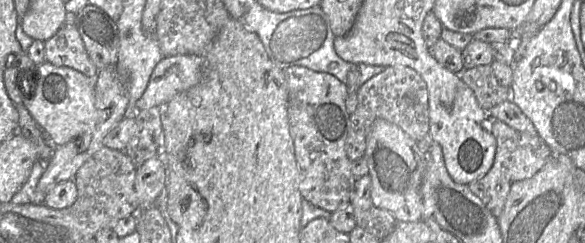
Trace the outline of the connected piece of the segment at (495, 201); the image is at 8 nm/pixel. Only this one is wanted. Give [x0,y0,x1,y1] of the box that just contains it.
[468,115,553,218]

